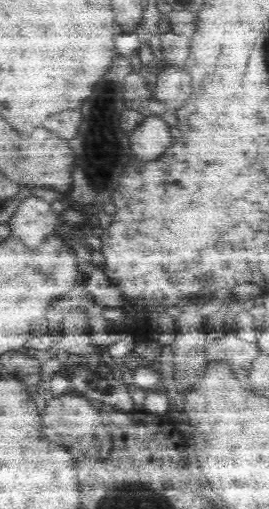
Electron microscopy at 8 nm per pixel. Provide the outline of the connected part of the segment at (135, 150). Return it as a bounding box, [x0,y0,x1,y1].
[129,116,174,162]

